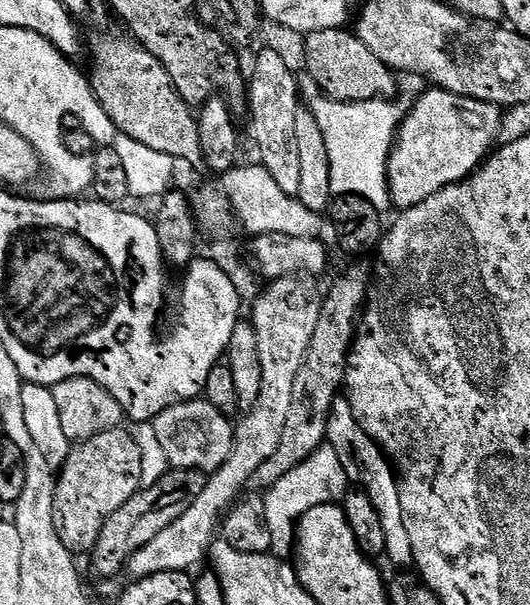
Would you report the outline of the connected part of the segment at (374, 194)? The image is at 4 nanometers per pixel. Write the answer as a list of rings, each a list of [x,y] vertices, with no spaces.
[[[316,96],[313,100],[310,113],[314,120],[318,120],[318,128],[326,144],[333,195],[362,196],[370,200],[376,210],[384,212],[389,209],[388,156],[392,153],[396,131],[406,113],[405,107],[395,106],[394,103],[392,100],[338,102],[332,108],[336,110],[328,110],[329,99]]]

